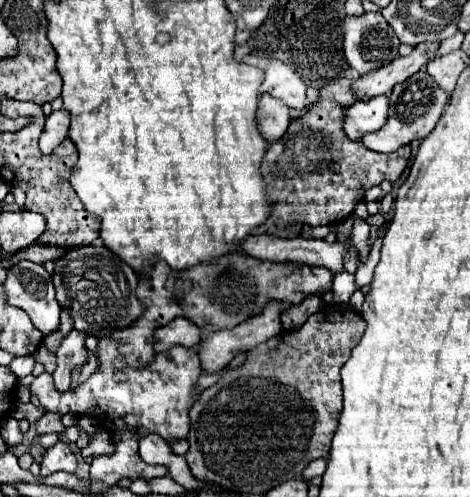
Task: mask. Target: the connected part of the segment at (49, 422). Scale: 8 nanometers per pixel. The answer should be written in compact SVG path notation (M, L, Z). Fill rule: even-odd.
M46 412L34 426L38 430L38 434L46 434L46 432L56 432L56 434L62 434L64 426L60 420L60 414L52 414L52 412Z

